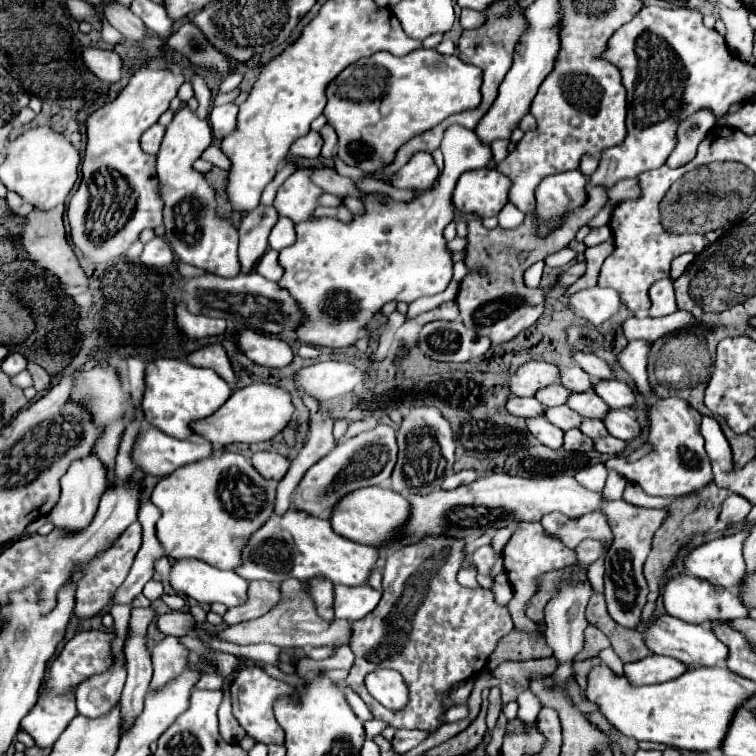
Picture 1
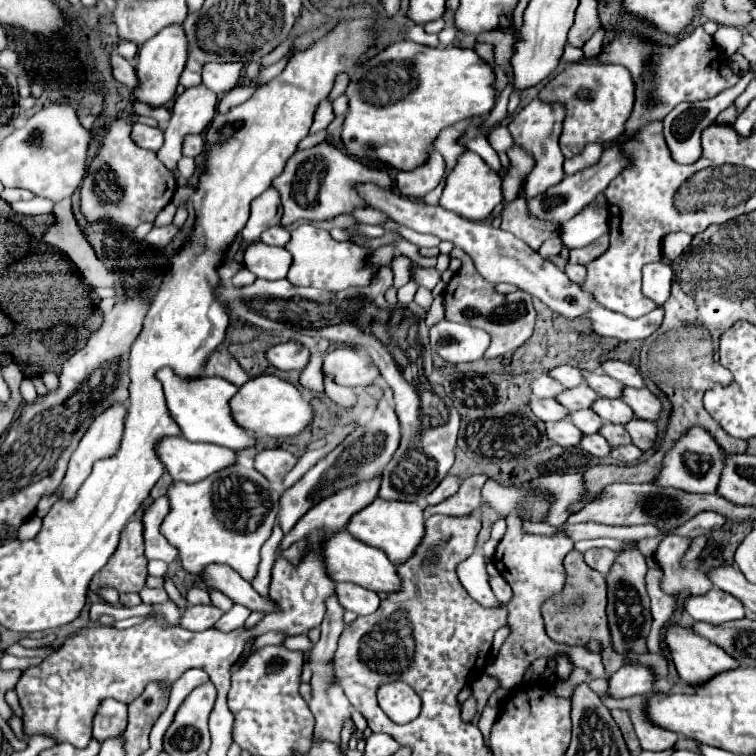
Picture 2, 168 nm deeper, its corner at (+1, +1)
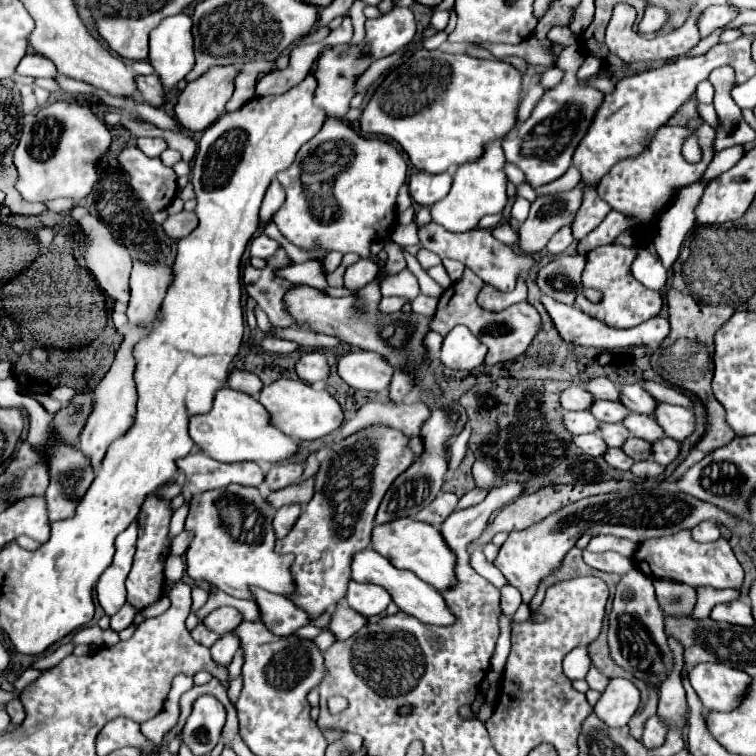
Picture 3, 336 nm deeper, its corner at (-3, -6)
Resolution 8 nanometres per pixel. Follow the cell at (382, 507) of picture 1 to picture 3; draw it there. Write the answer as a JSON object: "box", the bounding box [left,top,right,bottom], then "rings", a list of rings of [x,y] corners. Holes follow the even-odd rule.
{"box":[372,519,456,591],"rings":[[[396,519],[396,523],[386,523],[384,527],[374,527],[372,531],[372,549],[384,555],[392,565],[400,569],[410,569],[426,583],[432,583],[438,591],[446,591],[456,585],[456,555],[446,545],[442,533],[428,525],[428,523],[416,523],[414,519]]]}

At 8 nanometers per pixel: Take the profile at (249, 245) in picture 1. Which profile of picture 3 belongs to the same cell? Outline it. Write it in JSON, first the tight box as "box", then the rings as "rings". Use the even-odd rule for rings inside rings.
{"box":[260,179,284,223],"rings":[[[274,179],[274,181],[270,183],[270,187],[268,187],[268,191],[266,191],[264,201],[262,201],[260,219],[262,219],[264,223],[272,221],[274,211],[278,211],[278,209],[282,207],[282,203],[284,203],[284,189],[282,189],[282,187],[280,187],[280,183]]]}

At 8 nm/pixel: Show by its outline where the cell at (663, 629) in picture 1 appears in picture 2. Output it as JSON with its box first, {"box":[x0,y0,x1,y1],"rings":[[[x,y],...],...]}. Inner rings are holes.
{"box":[664,622,738,684],"rings":[[[672,622],[666,626],[666,634],[664,634],[664,642],[666,642],[666,648],[670,652],[670,658],[682,678],[682,682],[686,684],[702,684],[704,680],[724,672],[724,670],[732,670],[732,668],[738,668],[738,662],[728,656],[720,646],[704,640],[702,636],[698,636],[692,626],[682,626],[680,622]]]}

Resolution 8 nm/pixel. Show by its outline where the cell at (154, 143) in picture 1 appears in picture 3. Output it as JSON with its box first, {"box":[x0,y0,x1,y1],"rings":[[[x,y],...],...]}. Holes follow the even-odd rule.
{"box":[136,137,168,157],"rings":[[[140,137],[136,143],[138,143],[138,149],[148,157],[158,157],[168,147],[166,141],[160,137]]]}

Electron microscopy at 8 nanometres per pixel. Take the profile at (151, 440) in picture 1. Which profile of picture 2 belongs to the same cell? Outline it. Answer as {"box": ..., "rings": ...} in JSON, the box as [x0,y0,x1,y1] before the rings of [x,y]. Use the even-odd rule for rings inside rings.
{"box":[156,436,236,482],"rings":[[[182,436],[162,438],[156,446],[156,454],[164,464],[172,480],[198,482],[234,464],[236,452],[224,446],[206,444],[206,442],[188,442]]]}

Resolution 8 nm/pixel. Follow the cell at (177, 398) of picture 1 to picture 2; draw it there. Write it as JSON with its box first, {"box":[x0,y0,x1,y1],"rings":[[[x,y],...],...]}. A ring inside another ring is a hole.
{"box":[156,368,256,450],"rings":[[[162,368],[156,378],[164,386],[166,394],[166,404],[170,410],[170,416],[174,422],[180,426],[182,434],[190,442],[210,442],[210,444],[220,444],[232,450],[248,448],[256,442],[256,438],[250,432],[244,432],[240,426],[230,416],[230,406],[228,400],[236,394],[238,386],[224,378],[212,378],[212,376],[198,376],[198,378],[182,378],[174,374],[170,368]]]}

